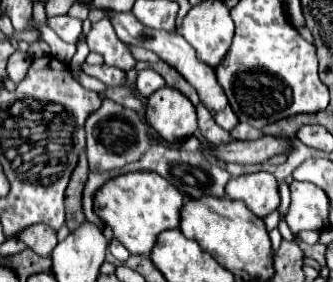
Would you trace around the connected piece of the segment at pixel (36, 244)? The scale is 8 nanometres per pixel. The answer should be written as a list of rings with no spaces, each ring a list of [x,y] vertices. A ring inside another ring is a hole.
[[[31,225],[23,229],[23,233],[19,233],[17,239],[41,257],[49,257],[53,247],[57,245],[57,233],[47,225]]]

